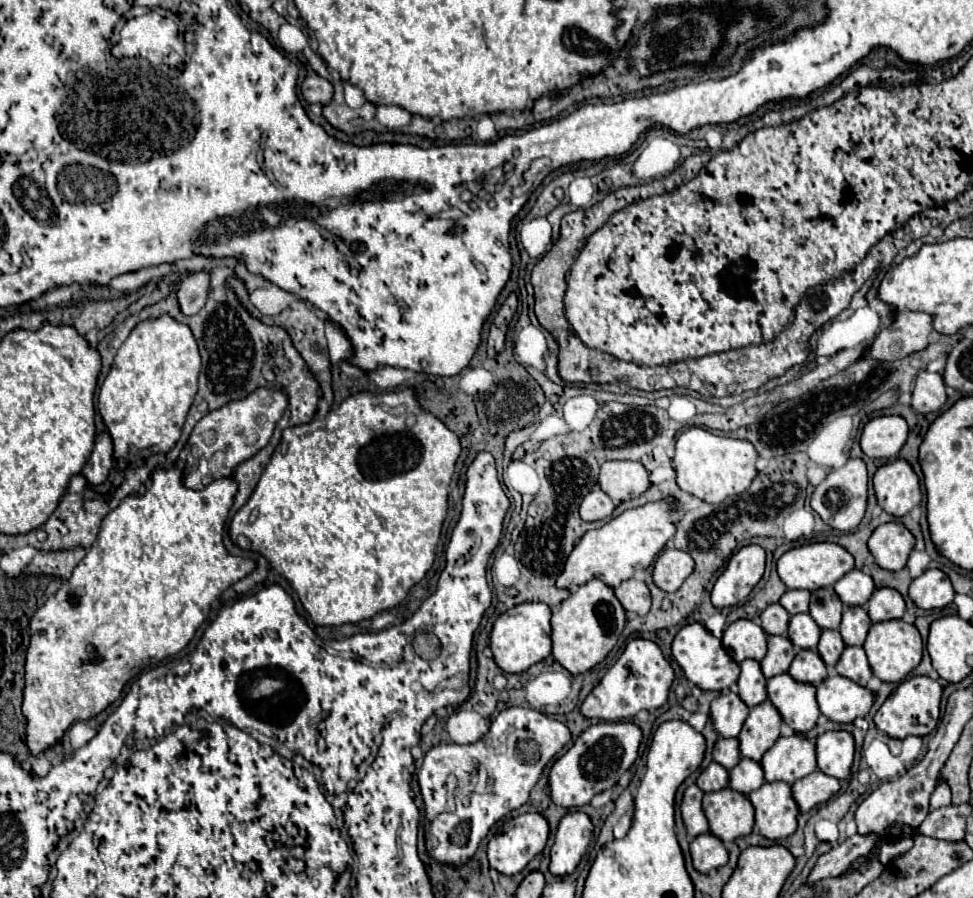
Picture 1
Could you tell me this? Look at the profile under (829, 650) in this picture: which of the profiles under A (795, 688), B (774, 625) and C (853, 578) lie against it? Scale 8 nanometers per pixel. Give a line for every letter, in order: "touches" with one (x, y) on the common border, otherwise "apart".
A: apart
B: apart
C: apart

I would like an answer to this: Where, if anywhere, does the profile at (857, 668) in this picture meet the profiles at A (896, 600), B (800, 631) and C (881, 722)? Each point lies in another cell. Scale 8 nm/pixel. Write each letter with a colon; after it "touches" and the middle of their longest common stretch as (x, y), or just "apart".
A: apart
B: apart
C: apart

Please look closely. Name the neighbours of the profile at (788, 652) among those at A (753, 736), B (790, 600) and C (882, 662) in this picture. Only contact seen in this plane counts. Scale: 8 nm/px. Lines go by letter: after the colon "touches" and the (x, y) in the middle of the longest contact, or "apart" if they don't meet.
A: apart
B: apart
C: apart

